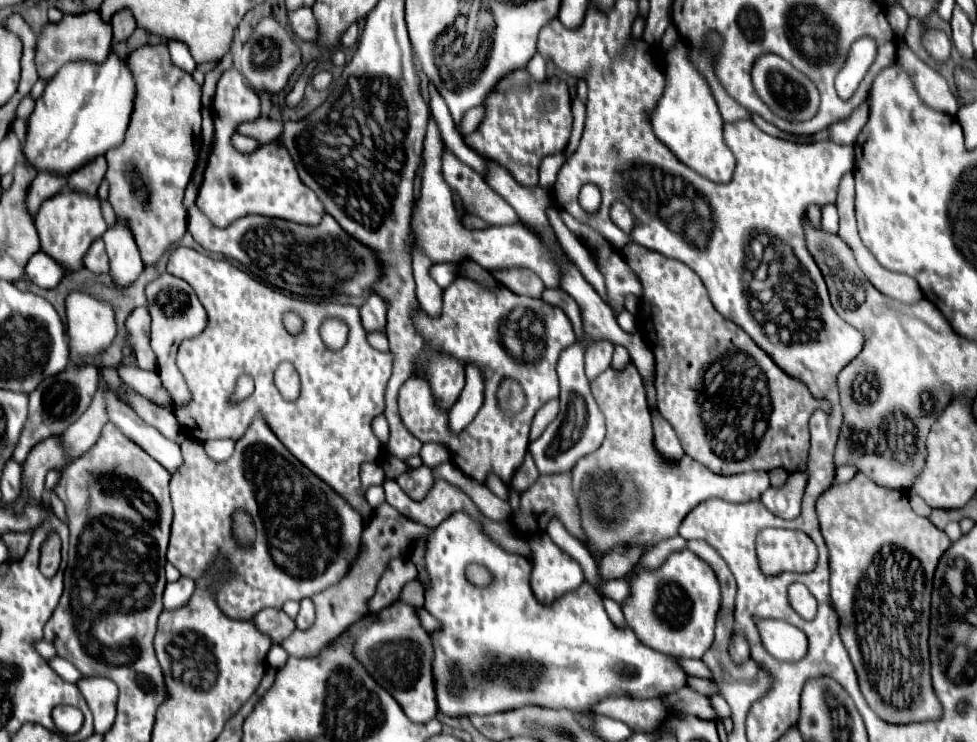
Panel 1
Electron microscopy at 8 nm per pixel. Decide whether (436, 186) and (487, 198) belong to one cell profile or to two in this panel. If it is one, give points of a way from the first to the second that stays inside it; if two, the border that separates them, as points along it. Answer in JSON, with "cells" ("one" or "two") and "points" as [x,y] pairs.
{"cells":"two","points":[[445,148],[442,159],[442,175],[444,181],[446,181],[446,183],[448,183],[448,185],[451,187],[451,190]]}

